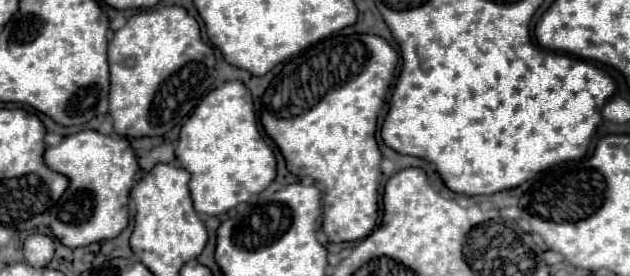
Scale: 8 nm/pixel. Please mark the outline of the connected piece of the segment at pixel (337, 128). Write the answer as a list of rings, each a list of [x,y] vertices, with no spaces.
[[[334,35],[308,47],[296,63],[284,63],[262,95],[260,123],[266,135],[278,145],[286,167],[298,177],[312,177],[326,185],[322,231],[332,243],[364,239],[378,217],[378,179],[382,153],[376,143],[376,119],[382,99],[392,83],[398,63],[396,51],[376,35]]]

